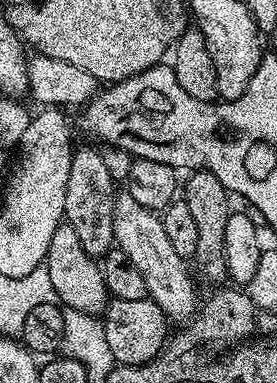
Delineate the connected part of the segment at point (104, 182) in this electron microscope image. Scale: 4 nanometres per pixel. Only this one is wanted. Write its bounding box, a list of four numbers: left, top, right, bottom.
[64,147,117,258]

